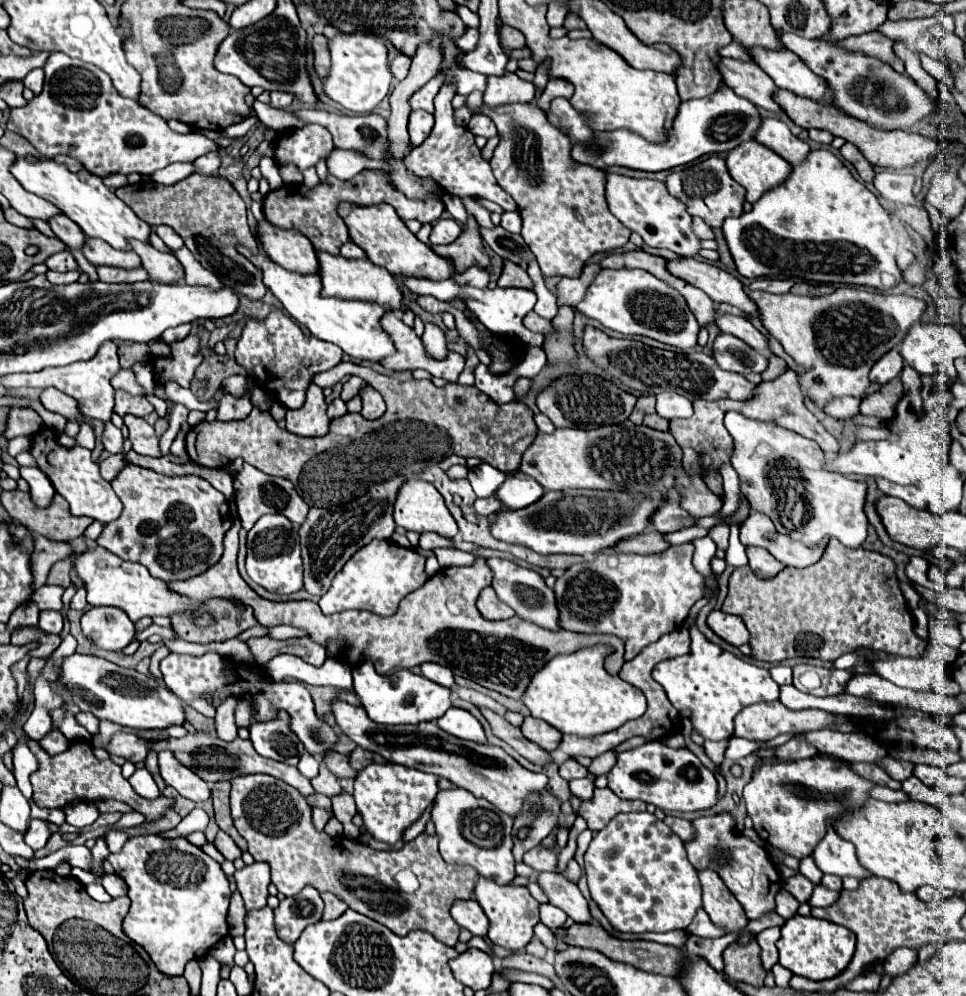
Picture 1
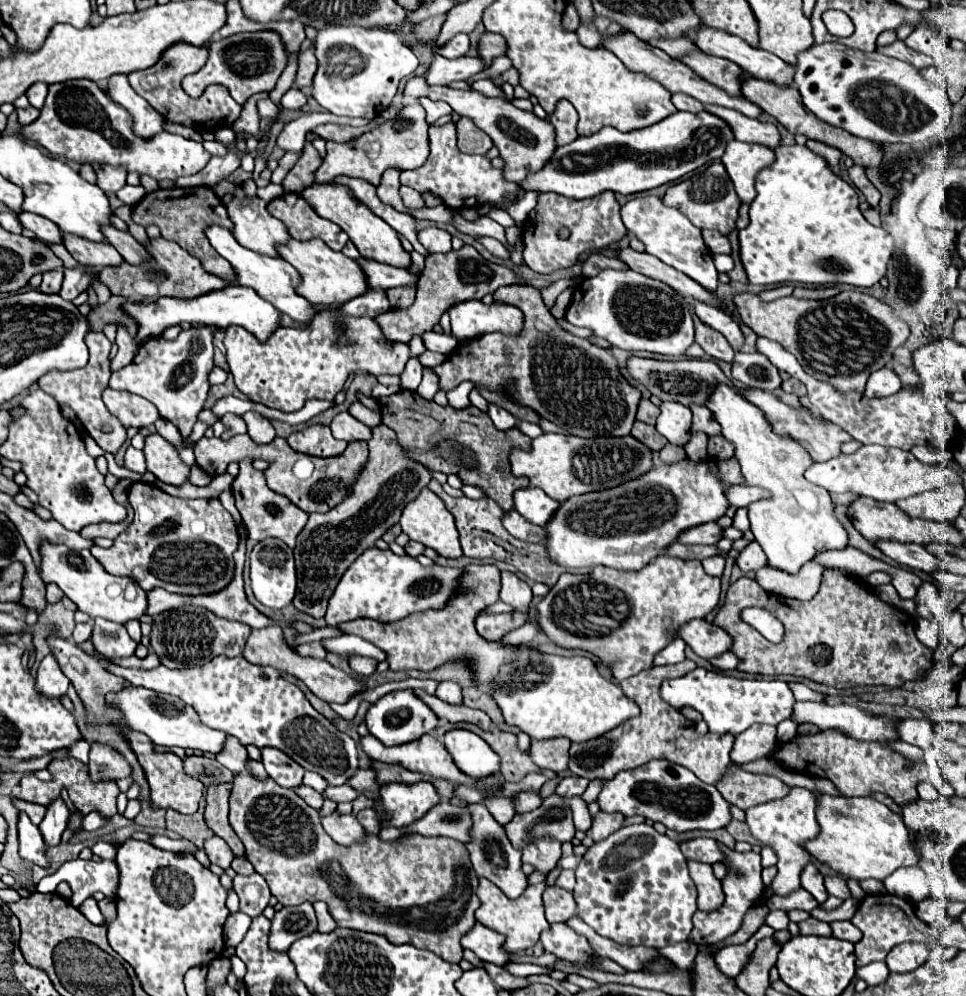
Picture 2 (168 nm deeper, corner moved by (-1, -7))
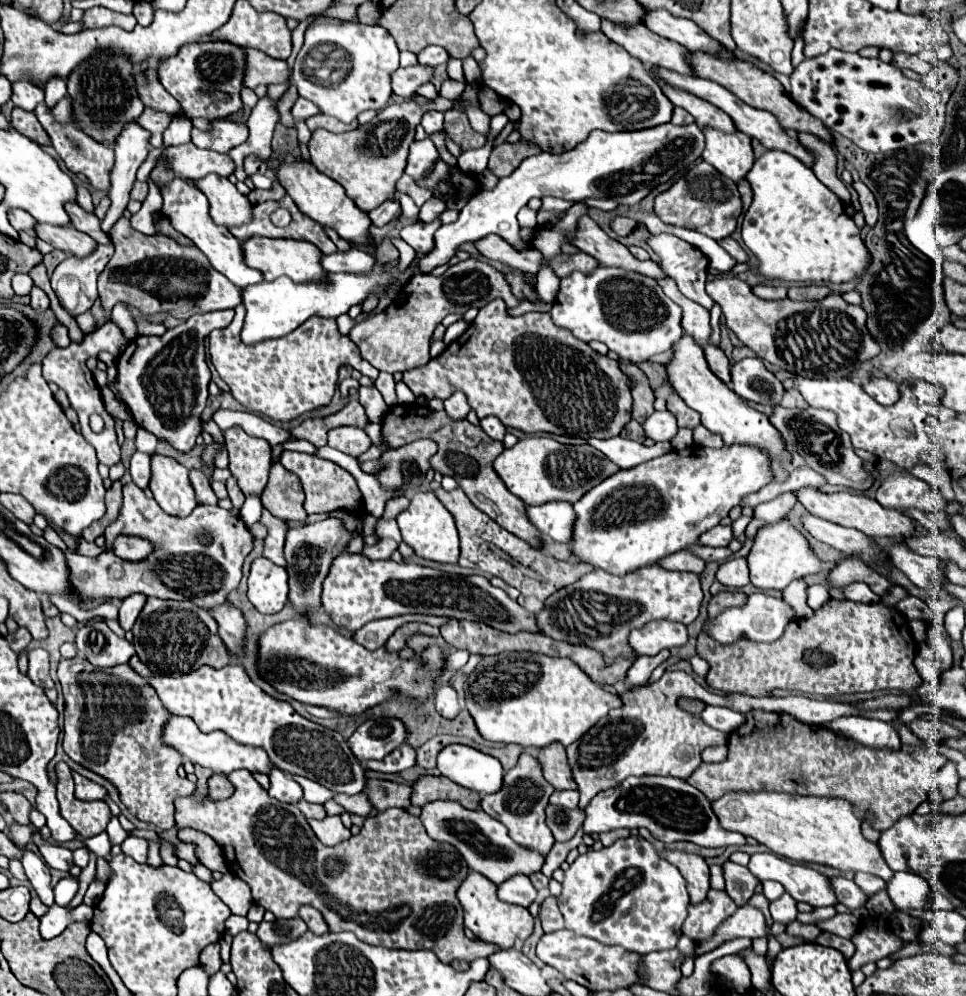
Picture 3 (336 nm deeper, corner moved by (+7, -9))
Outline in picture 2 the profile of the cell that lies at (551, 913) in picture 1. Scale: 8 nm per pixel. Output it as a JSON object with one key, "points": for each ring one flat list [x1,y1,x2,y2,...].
{"points":[[550,924,548,930,542,932,540,942,546,952,556,954,564,960,576,960,576,962,592,962,598,956,592,952,588,940,580,934,576,934,566,924]]}

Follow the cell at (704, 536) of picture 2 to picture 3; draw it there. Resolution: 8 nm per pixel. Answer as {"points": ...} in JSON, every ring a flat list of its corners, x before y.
{"points":[[714,526,712,530,708,530,706,534,702,534,700,538,700,544,702,546,728,546,730,540,734,538,734,532,732,532,732,526]]}

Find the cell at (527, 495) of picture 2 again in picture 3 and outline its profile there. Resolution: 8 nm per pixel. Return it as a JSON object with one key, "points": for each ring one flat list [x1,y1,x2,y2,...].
{"points":[[546,502,540,506,530,506,530,522,548,538,560,544,570,544,574,534,576,514,570,502]]}

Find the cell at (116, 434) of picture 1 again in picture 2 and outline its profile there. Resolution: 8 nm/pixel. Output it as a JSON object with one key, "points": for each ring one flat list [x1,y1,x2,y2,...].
{"points":[[132,446,126,448,126,454,124,454,124,466,128,470,134,470,134,472,140,472,144,474,146,472,146,464,144,464,144,452,142,450,136,450]]}

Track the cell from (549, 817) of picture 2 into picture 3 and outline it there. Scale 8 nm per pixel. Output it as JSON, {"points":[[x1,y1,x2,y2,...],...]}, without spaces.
{"points":[[558,806,546,808,546,822,556,838,556,842,568,842,574,838,578,828,584,824,584,810,566,810]]}

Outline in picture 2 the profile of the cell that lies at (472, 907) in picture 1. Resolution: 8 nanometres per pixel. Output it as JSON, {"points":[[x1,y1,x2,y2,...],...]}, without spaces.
{"points":[[476,922,464,936,462,936,462,946,470,948,480,960,494,962,498,966,504,966,508,962,508,954,502,948,504,936,498,932,492,932,490,928,482,926]]}

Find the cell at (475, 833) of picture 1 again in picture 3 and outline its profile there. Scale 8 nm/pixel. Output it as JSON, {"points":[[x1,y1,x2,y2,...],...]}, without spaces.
{"points":[[514,876,514,878,508,878,506,882,502,882,502,886,498,886,498,898,508,904,530,908,530,904,536,900,536,896,538,896,538,892,532,886,530,878]]}

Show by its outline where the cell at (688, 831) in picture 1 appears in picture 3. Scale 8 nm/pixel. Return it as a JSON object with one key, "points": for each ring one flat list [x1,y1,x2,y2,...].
{"points":[[726,862,726,892,728,896,738,904,738,907,744,906,752,894,754,888,760,884,760,880,744,866,738,866,734,862]]}

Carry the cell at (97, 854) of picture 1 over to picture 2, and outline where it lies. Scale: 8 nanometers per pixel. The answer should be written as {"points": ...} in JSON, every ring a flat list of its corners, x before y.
{"points":[[68,860,54,874,44,876,36,890,54,892,56,886,66,880,72,886,72,904,80,906,94,892,102,892,108,898,114,898,118,890,118,868,114,860]]}

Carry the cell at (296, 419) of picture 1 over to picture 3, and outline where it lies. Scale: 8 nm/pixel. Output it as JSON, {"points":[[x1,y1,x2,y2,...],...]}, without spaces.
{"points":[[282,452,280,464,300,478,306,494,306,500,304,500,306,514,320,514,320,512,332,512,332,510,356,512,362,508,362,492,358,490,354,476,344,468,340,468,338,464,318,456,302,454,302,452]]}

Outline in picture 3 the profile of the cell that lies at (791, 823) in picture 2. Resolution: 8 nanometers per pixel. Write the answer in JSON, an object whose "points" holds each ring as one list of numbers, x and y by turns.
{"points":[[762,882,762,894,768,900,776,900,784,894,784,890,782,890,782,886,778,886,778,882]]}

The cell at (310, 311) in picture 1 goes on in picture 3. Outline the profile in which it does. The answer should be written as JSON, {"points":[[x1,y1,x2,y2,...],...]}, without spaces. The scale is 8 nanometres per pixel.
{"points":[[176,176,172,182,168,184,158,184,160,194,162,194,162,214,170,220,170,224,174,226,174,230,178,230,180,234,184,234,188,240,192,240,204,254,206,258,212,262,212,266,222,272,230,282,234,282,240,288,246,288,250,284,258,284,262,282,262,274,258,274,258,270,248,268,242,262,242,250,240,250,240,240,236,240,224,226,218,226,210,214,208,214,208,206,206,206,206,196,190,186,184,178]]}

